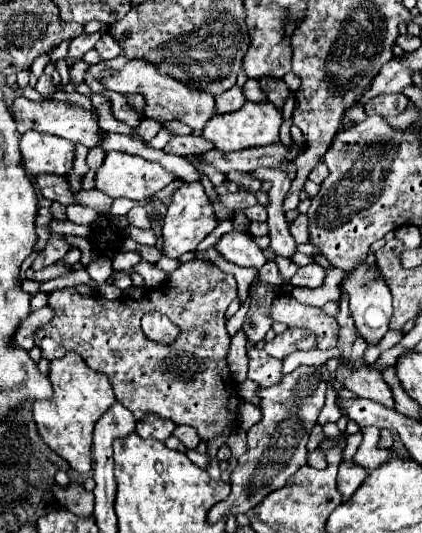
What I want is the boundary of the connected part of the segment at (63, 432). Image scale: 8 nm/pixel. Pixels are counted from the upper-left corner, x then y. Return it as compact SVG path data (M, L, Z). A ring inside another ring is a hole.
M75 351L49 363L49 381L53 385L53 397L33 407L33 417L39 427L39 435L75 471L87 473L91 469L93 425L97 417L101 417L101 413L105 413L107 407L111 407L115 401L111 383L103 373L93 371Z

